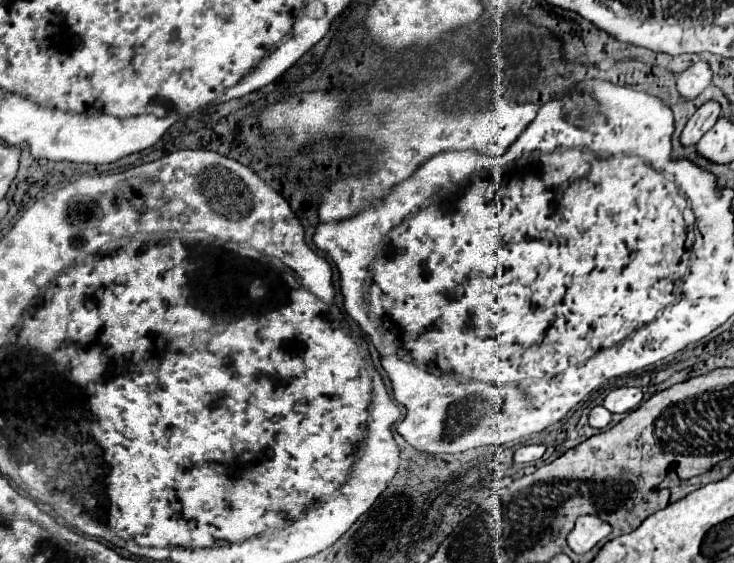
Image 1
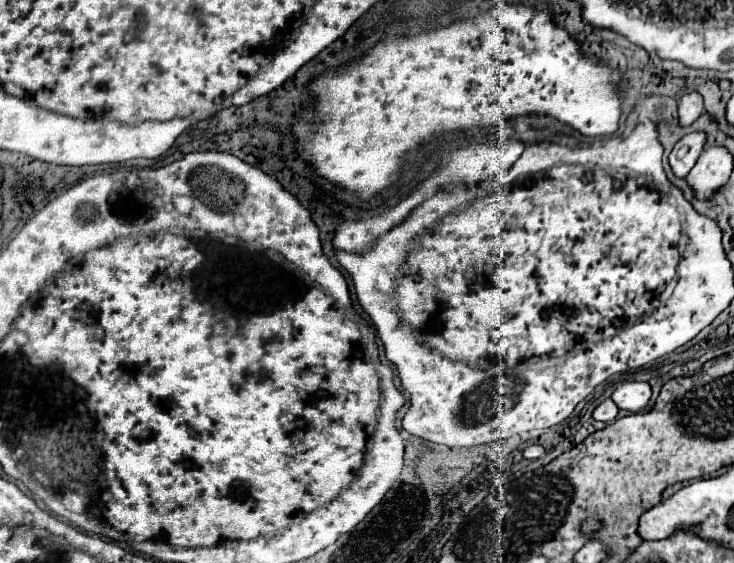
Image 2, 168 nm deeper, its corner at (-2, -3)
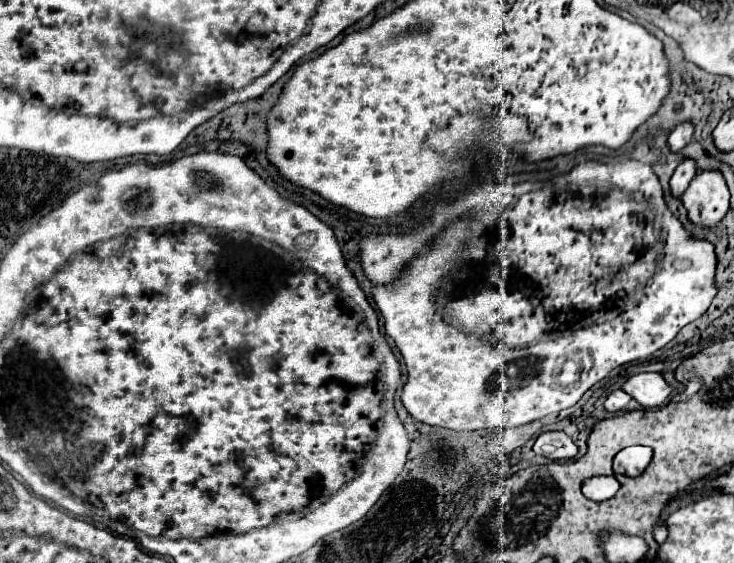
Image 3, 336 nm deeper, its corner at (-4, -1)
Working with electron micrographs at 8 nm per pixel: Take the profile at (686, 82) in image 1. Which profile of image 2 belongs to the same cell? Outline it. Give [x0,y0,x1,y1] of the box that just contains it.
[678,91,704,125]

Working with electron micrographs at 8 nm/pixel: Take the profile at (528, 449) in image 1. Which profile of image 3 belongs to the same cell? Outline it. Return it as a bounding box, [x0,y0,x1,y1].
[534,431,578,459]

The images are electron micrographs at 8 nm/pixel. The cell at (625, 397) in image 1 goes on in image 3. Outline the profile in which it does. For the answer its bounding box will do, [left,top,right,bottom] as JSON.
[622,373,676,409]

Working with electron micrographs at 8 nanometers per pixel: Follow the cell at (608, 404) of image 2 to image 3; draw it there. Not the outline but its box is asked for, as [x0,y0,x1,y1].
[604,389,632,413]

